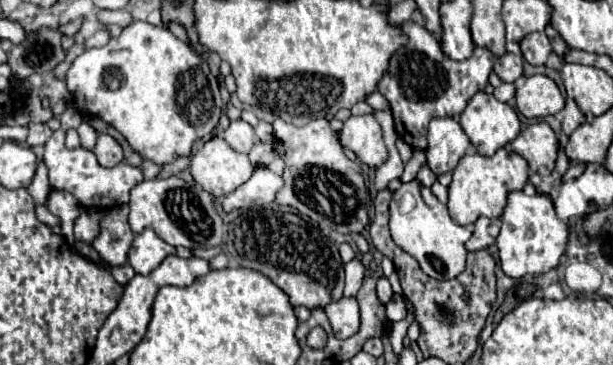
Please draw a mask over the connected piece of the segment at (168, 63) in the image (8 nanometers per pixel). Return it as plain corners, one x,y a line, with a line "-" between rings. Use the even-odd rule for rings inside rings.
132,21
128,27
124,27
124,31
118,37
112,37
104,47
94,47
84,51
68,69
66,85
74,97
76,109
82,115
94,115
110,123
128,139
132,149
138,151
144,159
154,161
158,165
166,165
172,163
176,157
190,155
192,143
196,139
208,137
218,123
220,111
216,111
216,107
212,113
200,113
194,125
192,121
188,121
188,117
180,113
180,105
176,103
178,75
192,69
192,79
194,79
200,75
200,65
202,59
184,41
176,39
168,29
146,21

